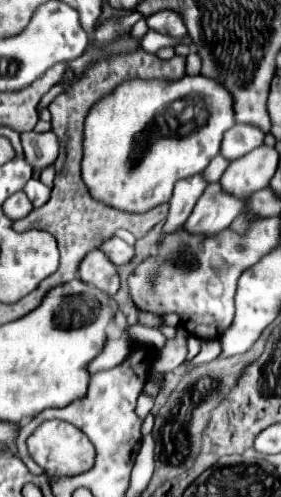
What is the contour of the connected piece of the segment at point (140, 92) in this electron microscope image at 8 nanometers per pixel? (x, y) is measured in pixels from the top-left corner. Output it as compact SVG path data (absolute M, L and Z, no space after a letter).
M195 75L195 77L181 77L179 81L173 81L173 83L165 83L165 81L125 81L121 83L109 97L101 99L99 103L95 103L87 115L87 125L85 125L85 139L83 139L83 151L85 151L85 157L83 157L83 163L81 163L81 169L83 169L83 181L85 185L89 187L91 195L97 197L99 201L105 201L107 205L111 207L117 207L121 211L129 211L129 213L145 213L149 209L153 209L155 205L161 205L161 203L167 203L169 197L171 197L171 191L173 191L173 185L179 181L179 179L185 179L185 177L191 177L191 175L197 175L201 173L209 161L219 155L219 149L221 149L221 141L223 141L223 133L227 129L231 129L235 125L235 117L233 117L233 101L231 101L231 95L213 79L207 79L203 75Z

